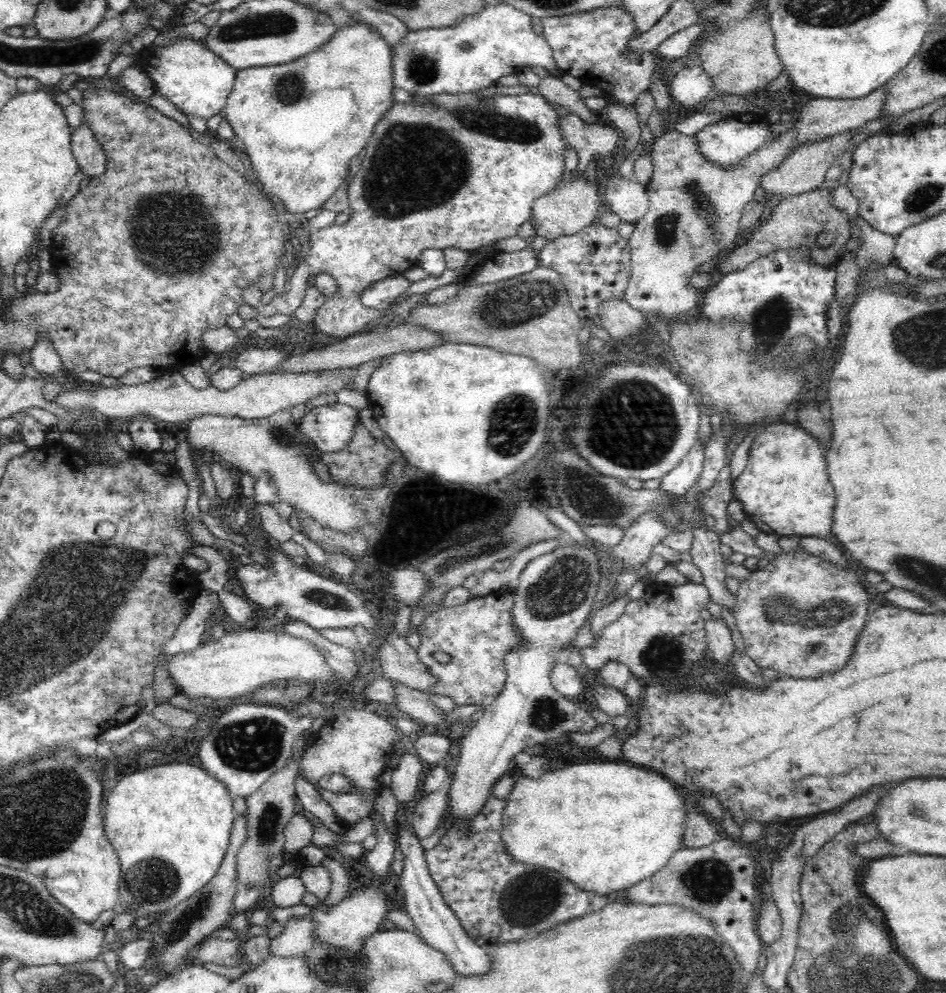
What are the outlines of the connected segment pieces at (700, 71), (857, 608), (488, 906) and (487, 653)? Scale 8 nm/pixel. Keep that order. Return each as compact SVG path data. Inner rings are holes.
M690 64L675 81L669 83L669 91L673 100L688 109L714 92L714 81L701 64Z
M781 549L770 558L762 570L751 565L751 575L741 581L736 593L735 620L744 641L745 654L762 670L777 670L781 678L818 678L844 668L854 654L854 646L869 616L868 592L858 581L855 571L840 568L801 549L792 554Z
M491 795L469 823L457 820L432 850L425 851L429 874L445 903L468 936L485 948L498 942L534 938L562 922L580 918L594 895L574 886L556 870L526 866L508 854L500 836L508 802Z
M499 590L474 597L466 604L454 608L440 608L423 620L419 628L418 657L428 671L438 677L430 694L450 696L457 706L480 704L488 696L496 696L505 685L507 672L504 668L506 651L517 649L521 636L515 627L512 607L513 593ZM442 650L450 654L448 663L434 659L434 652Z

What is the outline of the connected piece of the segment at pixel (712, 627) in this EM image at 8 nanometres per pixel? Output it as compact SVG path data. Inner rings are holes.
M713 617L704 622L707 650L710 659L716 659L719 664L729 664L734 652L734 642L730 628L720 617Z

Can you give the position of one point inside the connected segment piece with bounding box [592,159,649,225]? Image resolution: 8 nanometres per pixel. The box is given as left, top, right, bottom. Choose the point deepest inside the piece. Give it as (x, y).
(629, 199)

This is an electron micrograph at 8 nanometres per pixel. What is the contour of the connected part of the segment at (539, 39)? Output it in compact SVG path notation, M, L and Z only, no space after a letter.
M499 2L497 5L486 4L478 14L460 18L458 24L450 28L430 28L410 30L408 36L392 47L394 86L404 88L413 96L438 96L438 94L466 94L492 85L498 85L502 76L517 74L522 67L542 66L552 76L562 77L565 72L555 65L552 48L543 35L533 31L532 16L514 8L510 4Z

